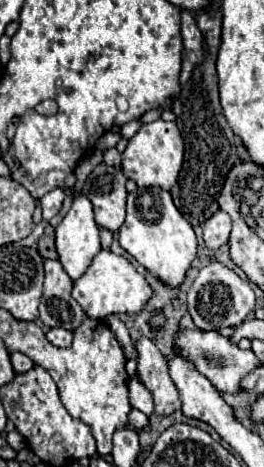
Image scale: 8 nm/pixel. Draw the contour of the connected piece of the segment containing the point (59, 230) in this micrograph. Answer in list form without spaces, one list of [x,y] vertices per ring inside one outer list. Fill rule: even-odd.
[[[75,194],[67,216],[55,228],[59,262],[71,278],[79,278],[99,246],[99,226],[95,222],[93,204],[87,196]]]

